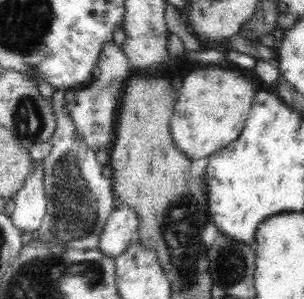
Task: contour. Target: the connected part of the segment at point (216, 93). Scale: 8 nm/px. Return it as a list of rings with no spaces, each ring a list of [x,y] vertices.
[[[210,66],[183,76],[170,121],[170,133],[178,151],[196,162],[213,156],[216,150],[239,138],[252,108],[255,92],[251,79],[226,66]]]

